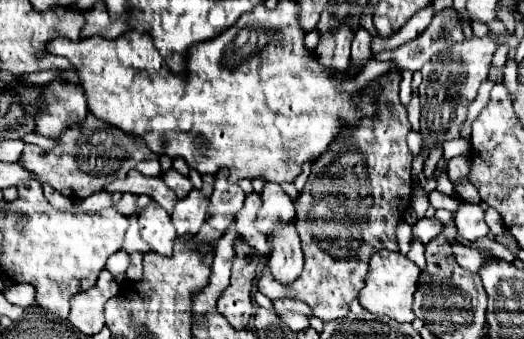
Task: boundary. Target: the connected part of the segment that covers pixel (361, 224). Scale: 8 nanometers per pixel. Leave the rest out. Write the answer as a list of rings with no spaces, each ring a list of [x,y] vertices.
[[[363,216],[357,220],[301,220],[295,218],[295,226],[297,232],[301,236],[301,248],[305,254],[305,268],[301,272],[301,276],[293,282],[293,284],[281,284],[275,282],[269,274],[269,270],[265,270],[267,274],[259,278],[257,288],[271,300],[275,298],[295,298],[305,302],[313,314],[321,319],[324,323],[338,318],[345,318],[349,313],[349,306],[355,298],[351,296],[343,296],[343,288],[347,288],[347,284],[343,284],[343,272],[339,270],[347,270],[347,264],[339,264],[339,260],[347,260],[351,256],[361,256],[363,252],[377,252],[377,250],[397,250],[397,236],[395,236],[395,226],[391,222],[379,222],[371,216]]]

